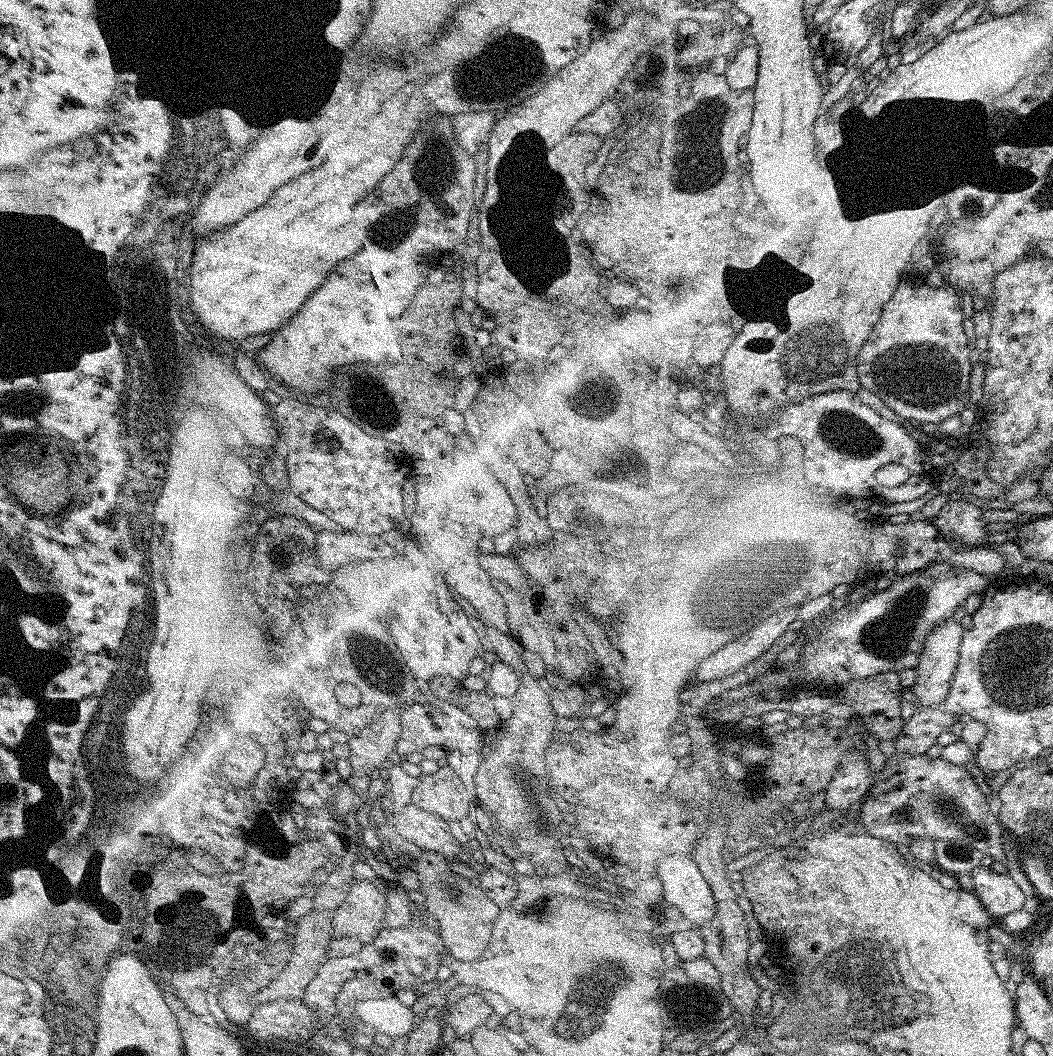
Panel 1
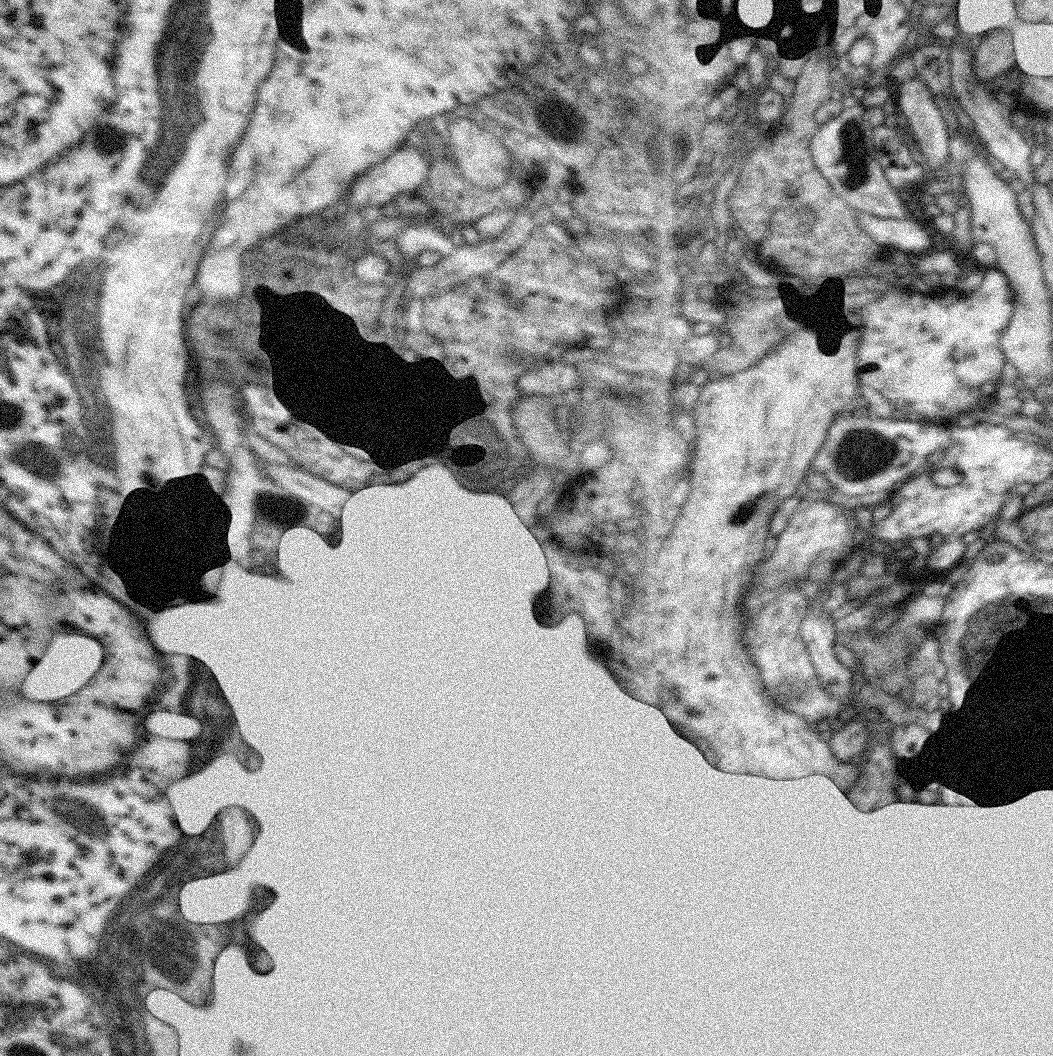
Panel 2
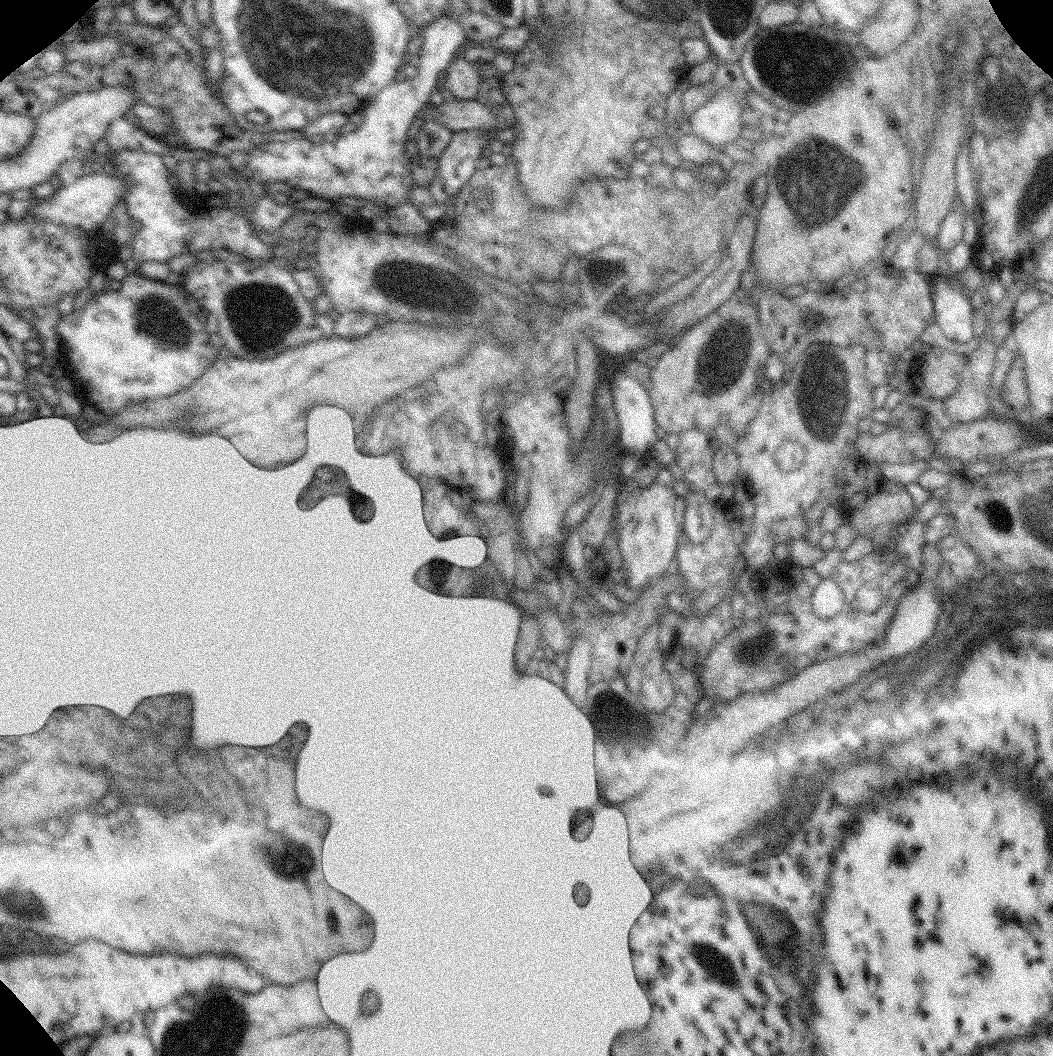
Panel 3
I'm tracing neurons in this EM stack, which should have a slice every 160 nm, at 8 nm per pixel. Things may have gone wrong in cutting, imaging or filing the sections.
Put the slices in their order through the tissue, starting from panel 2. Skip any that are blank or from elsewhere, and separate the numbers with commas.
2, 3, 1

